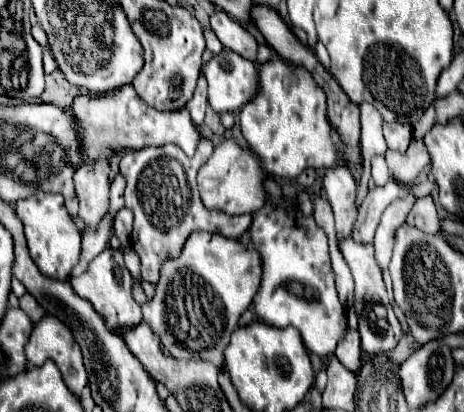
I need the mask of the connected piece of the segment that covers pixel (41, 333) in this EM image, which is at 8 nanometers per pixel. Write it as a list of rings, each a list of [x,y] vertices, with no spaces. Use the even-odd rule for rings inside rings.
[[[44,316],[32,330],[32,336],[26,344],[26,358],[28,358],[28,364],[30,366],[42,366],[44,360],[54,360],[62,372],[62,378],[66,382],[66,386],[72,390],[72,394],[80,396],[82,388],[86,386],[88,382],[88,374],[86,374],[86,368],[84,368],[84,360],[82,360],[82,352],[80,352],[80,346],[76,344],[70,328],[66,324],[62,324],[58,318],[54,316]]]

